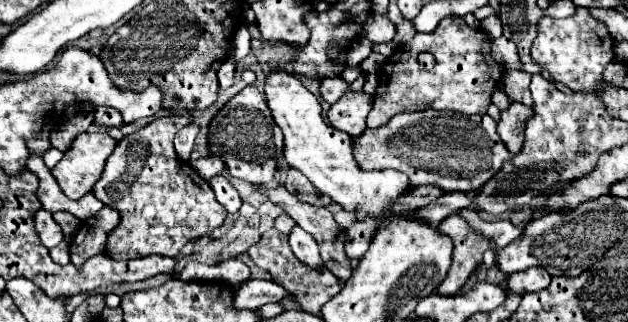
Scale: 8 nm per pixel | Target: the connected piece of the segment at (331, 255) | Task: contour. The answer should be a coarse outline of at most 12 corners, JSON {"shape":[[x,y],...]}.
{"shape":[[286,187],[256,189],[316,239],[340,281],[352,275],[346,231],[324,207],[302,203]]}

